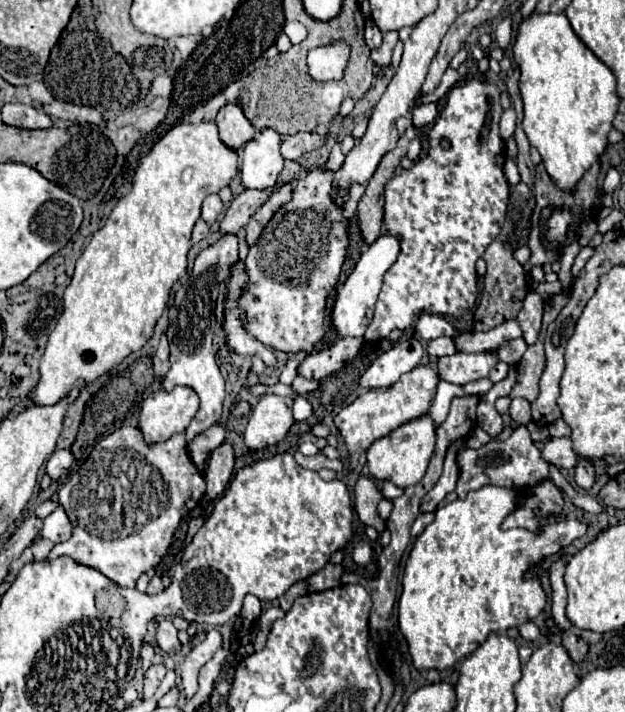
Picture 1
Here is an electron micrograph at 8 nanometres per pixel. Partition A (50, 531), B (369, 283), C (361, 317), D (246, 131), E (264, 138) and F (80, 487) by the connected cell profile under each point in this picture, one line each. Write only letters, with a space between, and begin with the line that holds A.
A
B C
D
E
F

